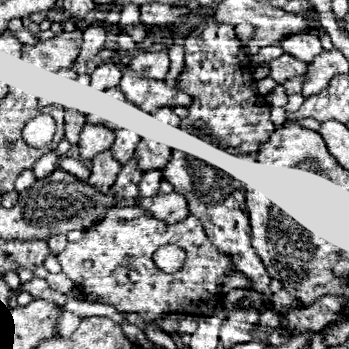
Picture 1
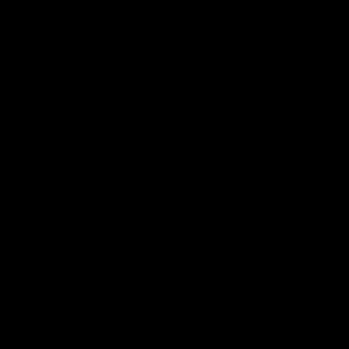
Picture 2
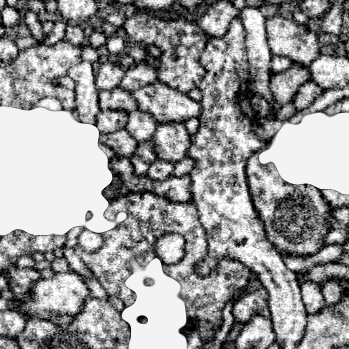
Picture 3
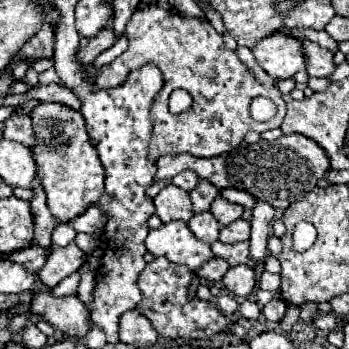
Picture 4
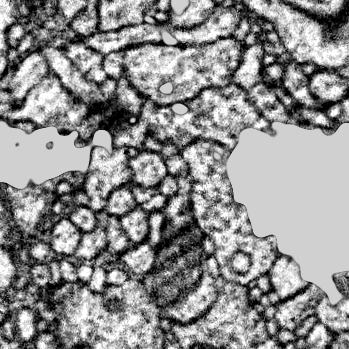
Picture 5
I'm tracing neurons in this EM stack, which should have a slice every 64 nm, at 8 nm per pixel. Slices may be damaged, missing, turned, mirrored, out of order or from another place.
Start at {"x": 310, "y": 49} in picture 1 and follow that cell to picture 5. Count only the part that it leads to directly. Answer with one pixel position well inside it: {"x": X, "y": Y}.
{"x": 33, "y": 67}

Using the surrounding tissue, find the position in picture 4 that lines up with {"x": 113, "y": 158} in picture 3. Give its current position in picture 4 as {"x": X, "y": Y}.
{"x": 236, "y": 192}

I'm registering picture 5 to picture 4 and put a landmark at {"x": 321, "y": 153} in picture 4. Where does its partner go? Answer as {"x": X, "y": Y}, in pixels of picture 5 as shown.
{"x": 195, "y": 321}

